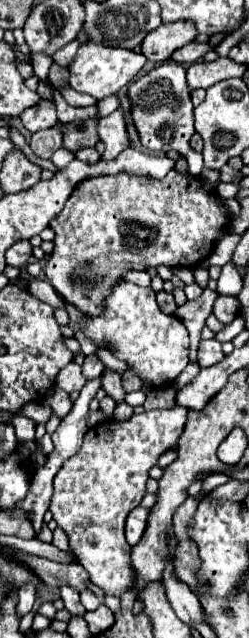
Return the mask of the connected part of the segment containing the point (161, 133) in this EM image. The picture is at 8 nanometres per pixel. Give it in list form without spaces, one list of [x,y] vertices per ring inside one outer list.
[[[161,63],[141,75],[137,81],[129,85],[129,99],[131,99],[131,117],[135,129],[139,133],[141,145],[153,153],[167,153],[177,151],[189,163],[189,173],[199,175],[203,169],[201,153],[195,153],[189,145],[193,129],[193,103],[191,93],[187,87],[187,71],[183,65],[177,63]]]

